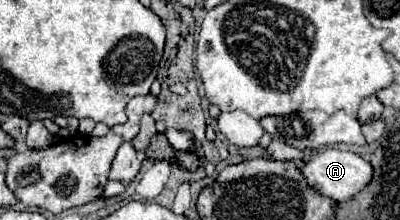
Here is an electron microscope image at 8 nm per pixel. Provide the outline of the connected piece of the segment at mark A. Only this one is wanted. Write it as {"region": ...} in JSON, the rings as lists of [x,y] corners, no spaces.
{"region":[[[325,148],[305,162],[303,176],[307,184],[311,184],[311,188],[321,192],[323,196],[329,196],[333,202],[347,202],[371,182],[373,166],[355,152],[339,150],[339,148]]]}

